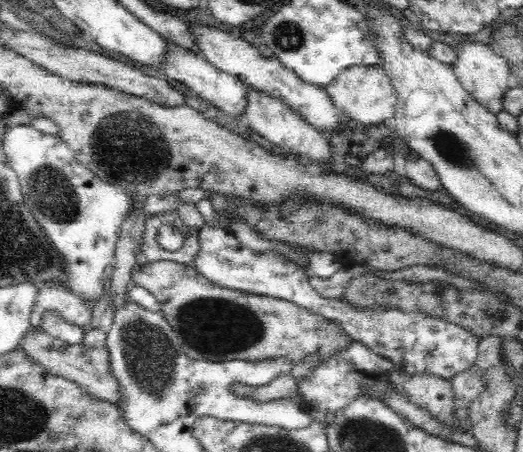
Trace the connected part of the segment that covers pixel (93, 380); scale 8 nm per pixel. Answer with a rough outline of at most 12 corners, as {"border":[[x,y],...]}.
{"border":[[31,327],[19,341],[51,375],[121,407],[109,349]]}

